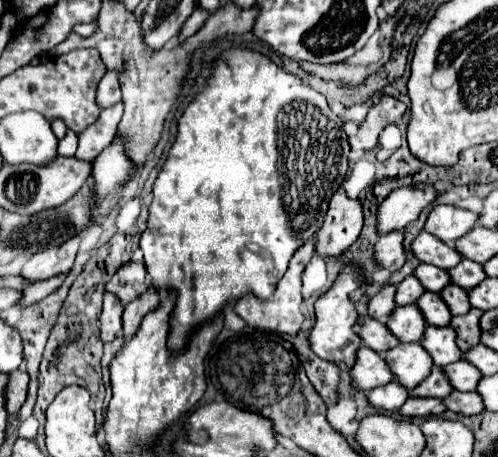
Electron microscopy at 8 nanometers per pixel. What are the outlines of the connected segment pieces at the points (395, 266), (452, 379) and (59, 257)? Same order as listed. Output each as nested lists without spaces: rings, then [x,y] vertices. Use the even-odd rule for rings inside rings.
[[[393,232],[389,236],[379,236],[375,248],[373,248],[373,260],[377,262],[379,268],[385,270],[399,270],[405,262],[405,252],[403,252],[403,234]]]
[[[459,360],[453,364],[447,364],[443,368],[449,384],[453,390],[459,392],[471,392],[477,388],[477,380],[481,378],[481,372],[477,372],[477,368],[473,368],[473,364],[469,364],[467,360]]]
[[[85,232],[73,236],[71,240],[67,240],[65,244],[57,248],[47,248],[47,250],[33,254],[21,268],[19,276],[27,282],[41,282],[41,280],[47,280],[59,274],[67,274],[75,262],[75,254],[77,254],[79,240],[83,234]]]

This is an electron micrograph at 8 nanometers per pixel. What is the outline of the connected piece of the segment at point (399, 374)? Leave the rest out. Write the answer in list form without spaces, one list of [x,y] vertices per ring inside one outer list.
[[[419,342],[399,344],[393,350],[383,352],[383,358],[397,382],[407,390],[413,390],[417,384],[421,384],[421,380],[429,376],[433,366],[433,360],[429,360],[429,354],[419,346]]]

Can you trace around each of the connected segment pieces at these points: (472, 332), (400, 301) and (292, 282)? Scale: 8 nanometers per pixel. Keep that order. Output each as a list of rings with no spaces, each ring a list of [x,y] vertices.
[[[471,308],[463,316],[453,316],[451,318],[449,326],[457,334],[457,346],[459,346],[461,352],[479,344],[479,336],[481,336],[481,330],[479,330],[479,324],[477,324],[479,318],[481,318],[481,310],[477,310],[477,308]]]
[[[407,276],[407,278],[397,286],[395,302],[397,302],[397,306],[415,304],[417,298],[419,298],[423,292],[425,292],[425,290],[421,288],[421,284],[417,284],[417,278],[415,278],[415,276]]]
[[[309,238],[289,260],[289,268],[285,272],[285,276],[279,280],[275,292],[267,298],[261,300],[255,294],[245,294],[235,302],[235,312],[247,322],[249,328],[253,330],[273,330],[273,332],[281,332],[281,334],[297,334],[301,330],[303,324],[303,314],[301,314],[301,274],[305,270],[305,266],[309,264],[311,256],[315,252],[315,238]]]

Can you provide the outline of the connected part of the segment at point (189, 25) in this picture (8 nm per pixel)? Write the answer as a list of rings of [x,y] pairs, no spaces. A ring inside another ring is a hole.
[[[196,7],[177,35],[179,43],[182,43],[185,38],[189,38],[194,35],[203,26],[209,16],[209,12]]]

